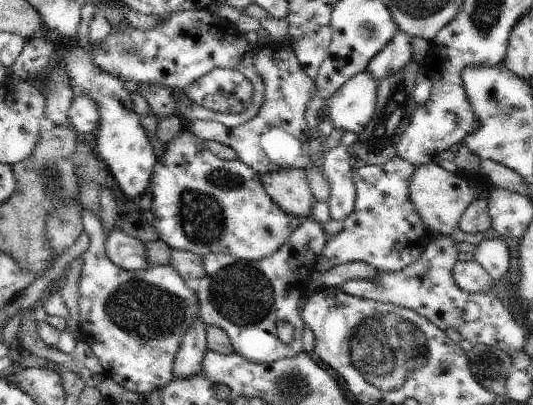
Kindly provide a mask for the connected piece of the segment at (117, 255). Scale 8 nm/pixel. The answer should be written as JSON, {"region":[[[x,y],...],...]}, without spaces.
{"region":[[[116,229],[106,238],[104,249],[113,264],[125,270],[136,271],[151,267],[144,244],[125,231]]]}

